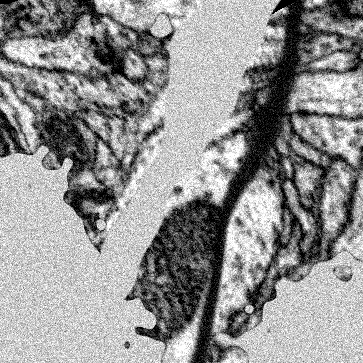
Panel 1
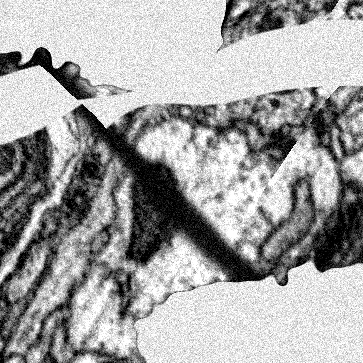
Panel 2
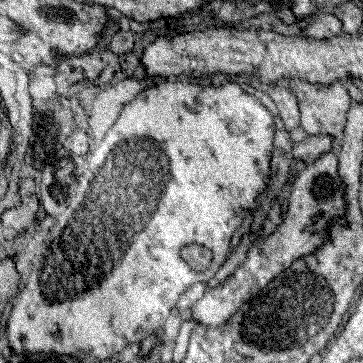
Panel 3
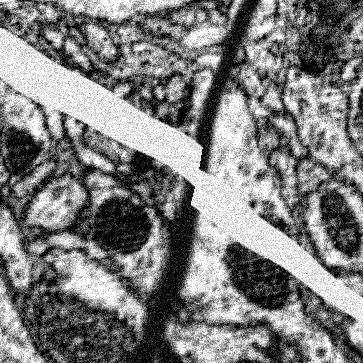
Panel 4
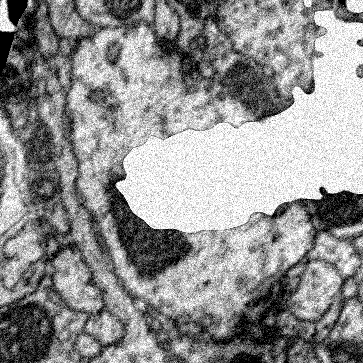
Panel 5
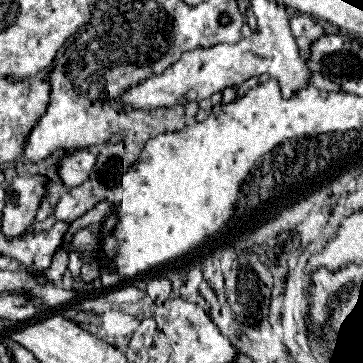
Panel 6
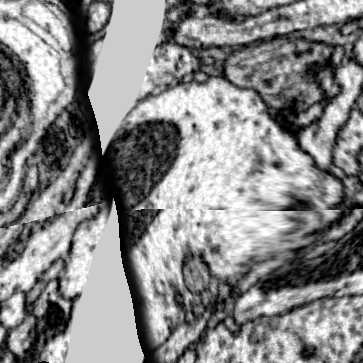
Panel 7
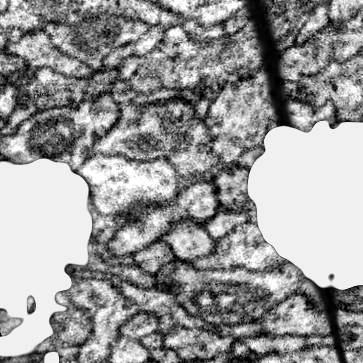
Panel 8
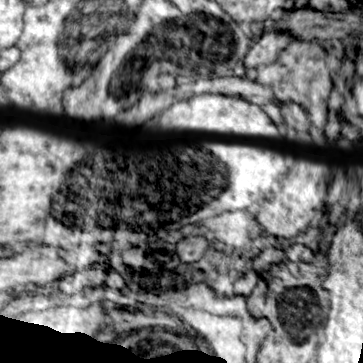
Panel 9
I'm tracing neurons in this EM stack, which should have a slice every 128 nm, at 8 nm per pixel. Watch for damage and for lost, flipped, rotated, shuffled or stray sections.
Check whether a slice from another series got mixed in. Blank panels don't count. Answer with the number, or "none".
8

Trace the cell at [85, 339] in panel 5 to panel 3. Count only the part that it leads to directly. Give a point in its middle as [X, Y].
[123, 42]

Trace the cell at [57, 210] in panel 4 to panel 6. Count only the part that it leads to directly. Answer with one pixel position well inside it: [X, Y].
[73, 169]

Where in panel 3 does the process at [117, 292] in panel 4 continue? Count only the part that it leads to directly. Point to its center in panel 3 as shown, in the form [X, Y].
[275, 334]

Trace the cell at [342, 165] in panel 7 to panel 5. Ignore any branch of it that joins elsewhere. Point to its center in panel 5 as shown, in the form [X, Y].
[320, 284]

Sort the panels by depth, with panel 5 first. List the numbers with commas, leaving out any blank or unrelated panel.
5, 2, 7, 9, 3, 1, 6, 4

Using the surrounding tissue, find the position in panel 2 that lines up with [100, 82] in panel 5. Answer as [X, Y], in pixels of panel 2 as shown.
[116, 291]

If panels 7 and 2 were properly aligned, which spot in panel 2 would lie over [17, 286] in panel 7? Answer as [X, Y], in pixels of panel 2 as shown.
[14, 356]

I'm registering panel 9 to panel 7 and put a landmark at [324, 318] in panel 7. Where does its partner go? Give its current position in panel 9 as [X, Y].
[106, 0]

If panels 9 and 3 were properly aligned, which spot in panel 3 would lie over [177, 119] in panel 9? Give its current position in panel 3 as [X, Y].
[246, 203]

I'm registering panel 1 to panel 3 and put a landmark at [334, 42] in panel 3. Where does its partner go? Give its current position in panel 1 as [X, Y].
[357, 73]

